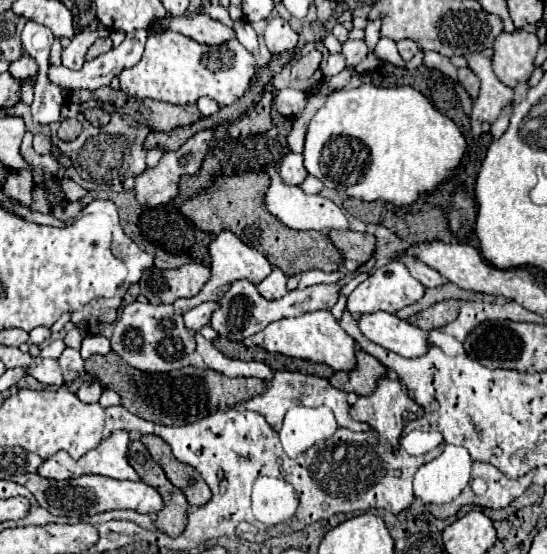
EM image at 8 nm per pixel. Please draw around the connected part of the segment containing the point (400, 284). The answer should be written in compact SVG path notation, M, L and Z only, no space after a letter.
M399 260L395 262L389 262L387 266L383 268L377 268L365 282L361 282L351 294L349 294L349 300L347 300L347 308L351 314L359 316L359 314L365 314L365 312L379 312L379 310L385 310L385 312L397 312L401 310L403 306L409 306L409 304L415 304L421 296L423 296L425 288L407 272L407 268L403 268L403 264Z

